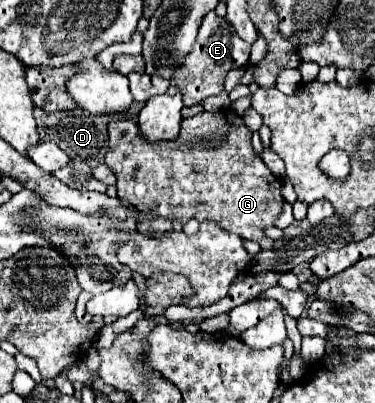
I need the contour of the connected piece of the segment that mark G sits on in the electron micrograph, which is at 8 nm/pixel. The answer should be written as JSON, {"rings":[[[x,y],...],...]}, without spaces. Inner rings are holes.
{"rings":[[[202,112],[194,118],[182,120],[182,130],[176,140],[162,142],[146,142],[138,130],[138,118],[132,114],[114,114],[108,124],[108,152],[106,164],[114,170],[118,178],[118,196],[128,198],[138,210],[154,210],[158,216],[168,220],[176,218],[182,224],[190,218],[198,222],[216,220],[222,228],[258,242],[264,250],[274,248],[274,240],[264,232],[274,226],[276,218],[284,210],[284,198],[280,194],[282,182],[278,176],[270,172],[270,168],[262,162],[262,158],[254,152],[250,138],[252,132],[244,126],[244,120],[230,112]]]}

